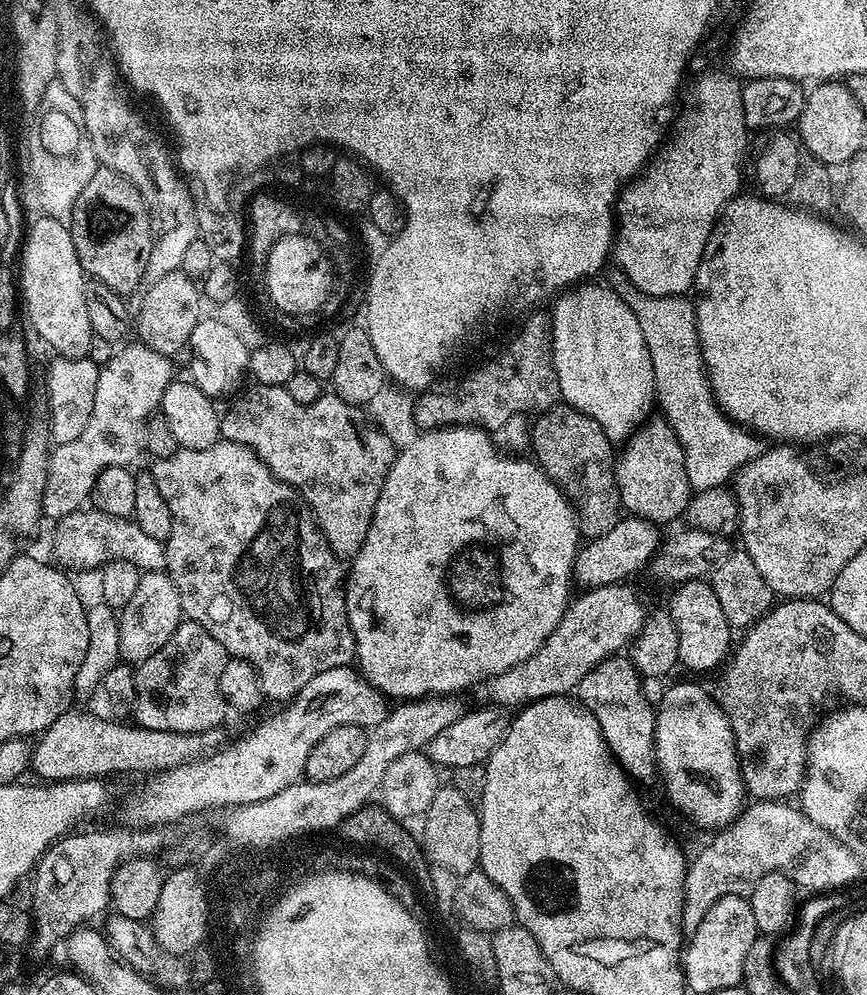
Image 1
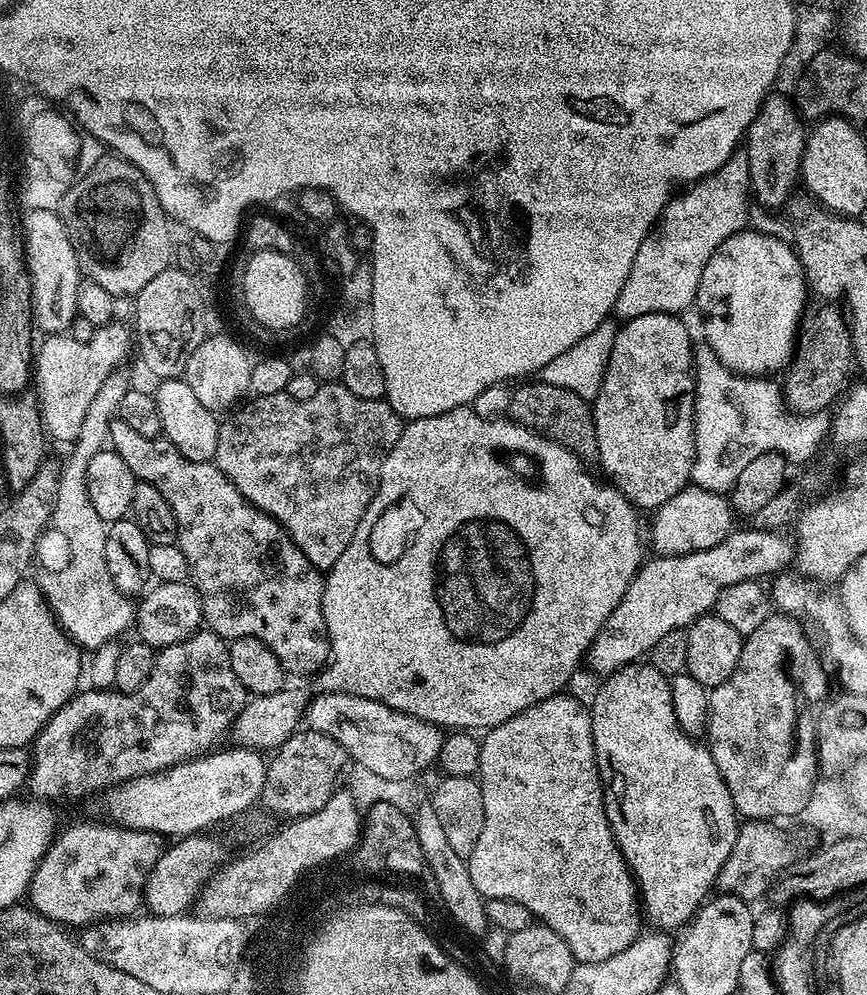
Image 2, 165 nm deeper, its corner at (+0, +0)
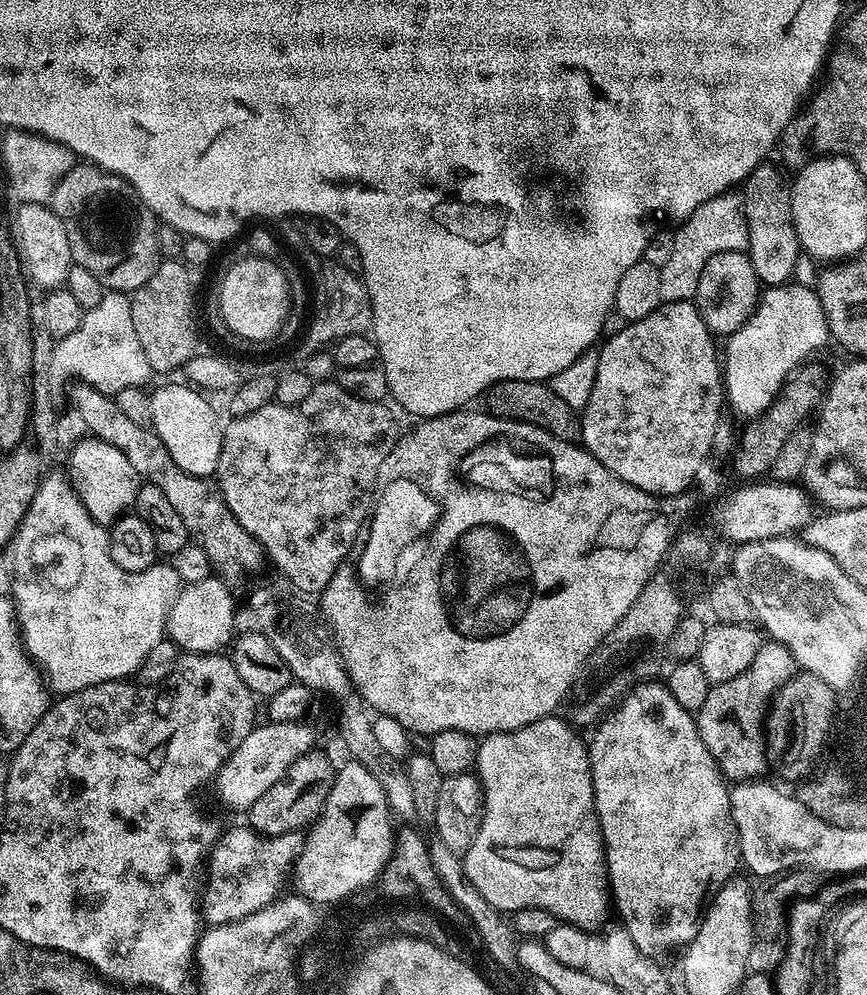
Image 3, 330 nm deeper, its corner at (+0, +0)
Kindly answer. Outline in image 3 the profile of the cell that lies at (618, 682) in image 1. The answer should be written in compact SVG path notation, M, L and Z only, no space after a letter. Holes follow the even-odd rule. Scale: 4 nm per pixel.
M645 682L637 684L623 700L619 701L595 725L596 733L592 736L592 744L587 745L588 761L592 767L592 785L594 786L594 802L596 803L596 817L600 823L600 833L604 839L604 863L608 865L608 886L614 908L620 911L619 923L629 932L638 950L646 956L663 958L667 952L683 950L698 934L700 918L712 896L726 881L737 875L736 867L741 867L739 834L736 832L736 823L732 818L729 785L726 777L716 764L716 759L706 750L706 742L698 734L696 717L678 706L674 694L660 682Z

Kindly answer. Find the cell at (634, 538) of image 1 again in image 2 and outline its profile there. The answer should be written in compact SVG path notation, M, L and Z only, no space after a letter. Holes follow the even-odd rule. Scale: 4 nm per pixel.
M695 486L683 488L670 502L655 509L650 524L650 544L662 556L681 556L694 554L698 550L710 550L710 546L718 546L734 530L734 513L727 495L702 490Z

